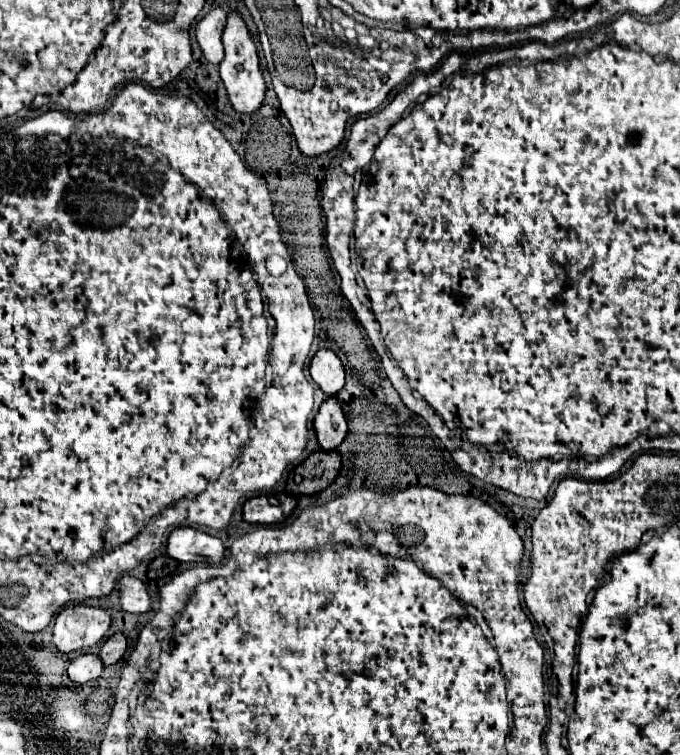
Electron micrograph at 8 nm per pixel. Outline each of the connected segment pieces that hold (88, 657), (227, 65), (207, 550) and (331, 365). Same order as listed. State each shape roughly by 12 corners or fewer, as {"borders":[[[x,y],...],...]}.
{"borders":[[[82,654],[70,662],[68,676],[76,684],[102,674],[98,654]],[[228,16],[220,78],[232,108],[252,114],[266,86],[246,22]],[[176,528],[166,554],[178,562],[224,560],[218,538]],[[332,350],[316,352],[310,376],[328,396],[344,386],[344,366]]]}

